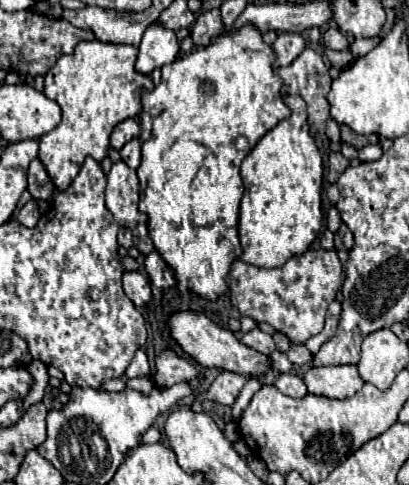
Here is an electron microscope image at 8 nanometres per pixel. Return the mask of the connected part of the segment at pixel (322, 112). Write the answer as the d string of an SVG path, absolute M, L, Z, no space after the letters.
M307 47L293 65L275 69L275 73L283 81L281 94L303 97L309 107L309 121L323 131L329 119L327 93L331 89L331 77L321 55Z

